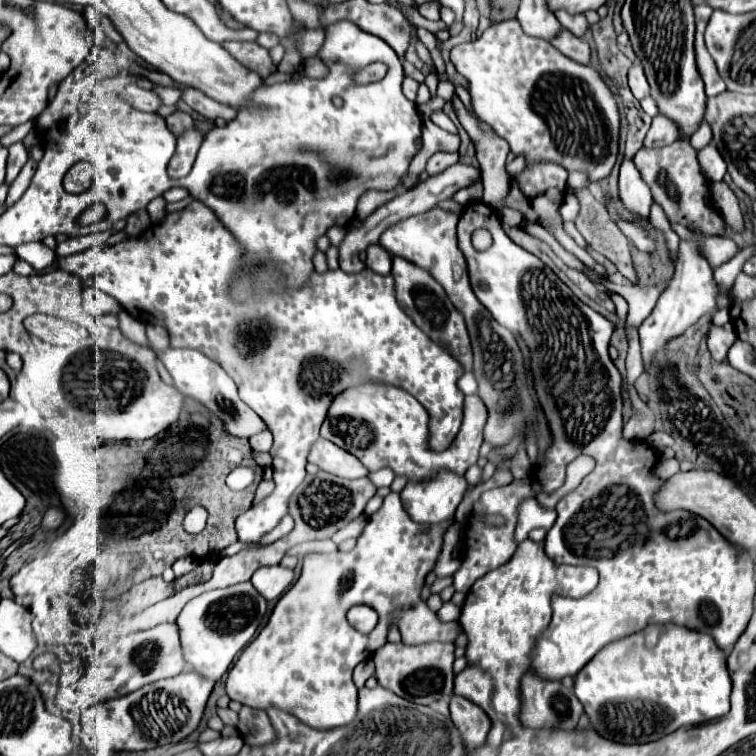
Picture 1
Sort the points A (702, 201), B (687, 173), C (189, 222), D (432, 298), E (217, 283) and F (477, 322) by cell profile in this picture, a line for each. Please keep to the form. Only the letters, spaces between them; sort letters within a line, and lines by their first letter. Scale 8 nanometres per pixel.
A B
C E
D
F

